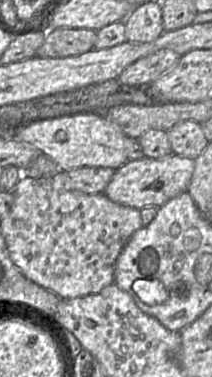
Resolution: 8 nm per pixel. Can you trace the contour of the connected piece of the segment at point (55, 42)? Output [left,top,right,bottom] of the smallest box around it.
[36,28,97,58]

